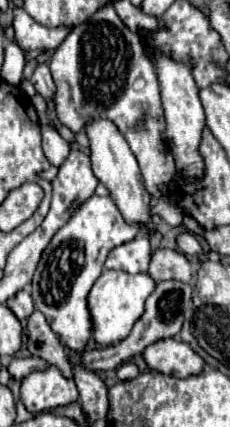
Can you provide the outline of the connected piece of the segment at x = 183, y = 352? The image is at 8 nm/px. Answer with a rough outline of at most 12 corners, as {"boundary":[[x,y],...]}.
{"boundary":[[160,340],[144,360],[176,378],[200,374],[206,362],[186,342]]}

